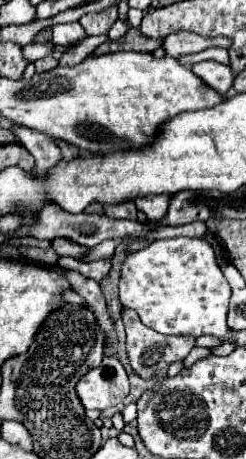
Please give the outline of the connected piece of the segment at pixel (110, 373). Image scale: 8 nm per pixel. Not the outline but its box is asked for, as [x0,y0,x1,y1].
[77,357,129,409]

